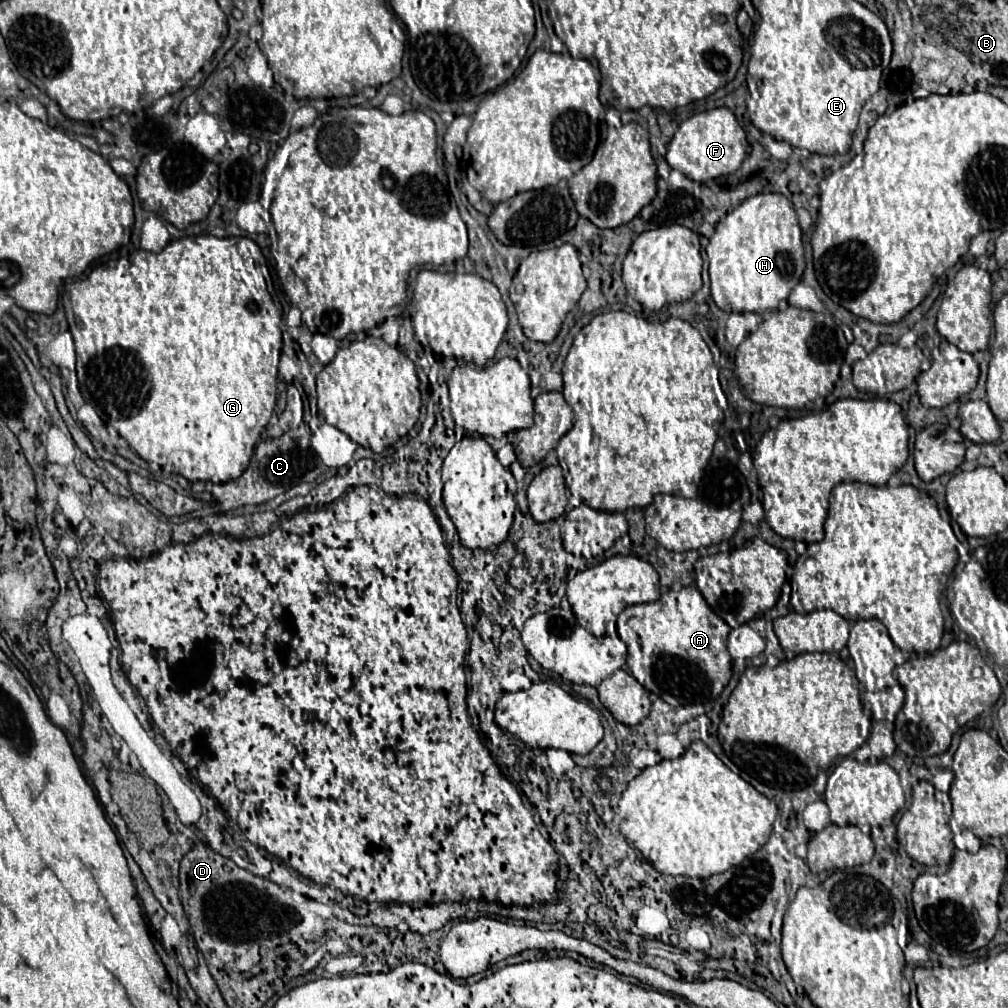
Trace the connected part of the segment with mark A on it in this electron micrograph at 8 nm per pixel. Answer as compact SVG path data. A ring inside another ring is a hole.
M698 588L664 590L660 600L634 604L620 612L618 634L628 646L630 674L670 706L714 702L732 676L726 648L730 626L704 602Z

